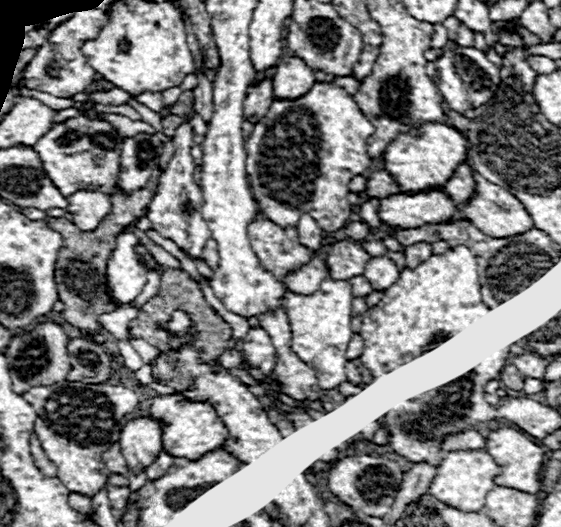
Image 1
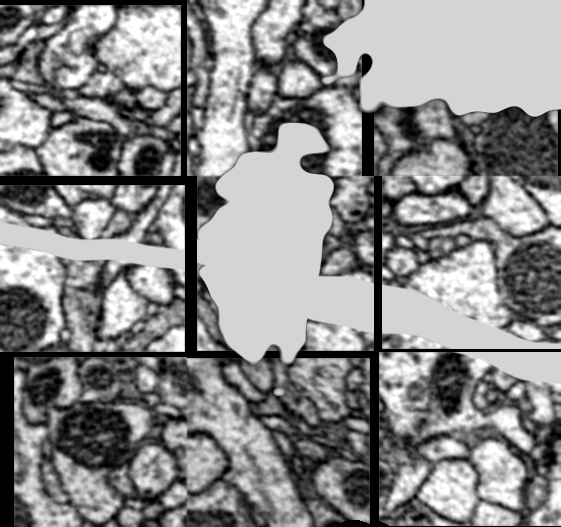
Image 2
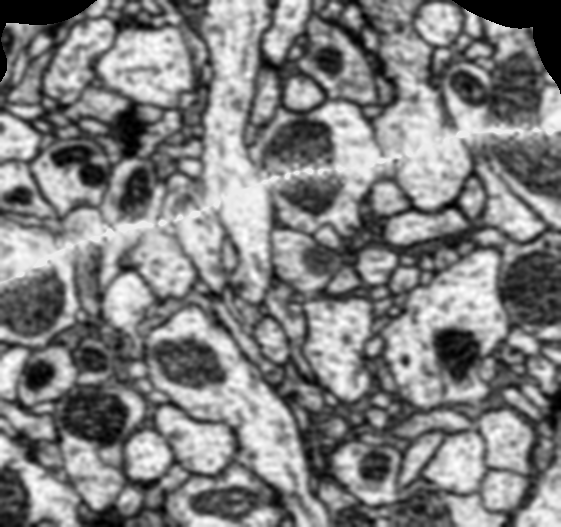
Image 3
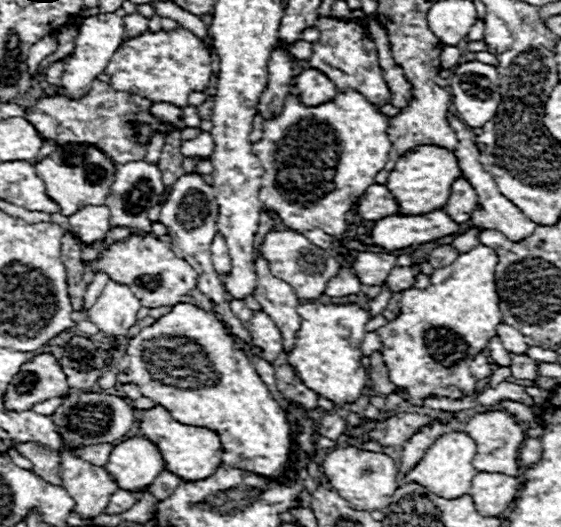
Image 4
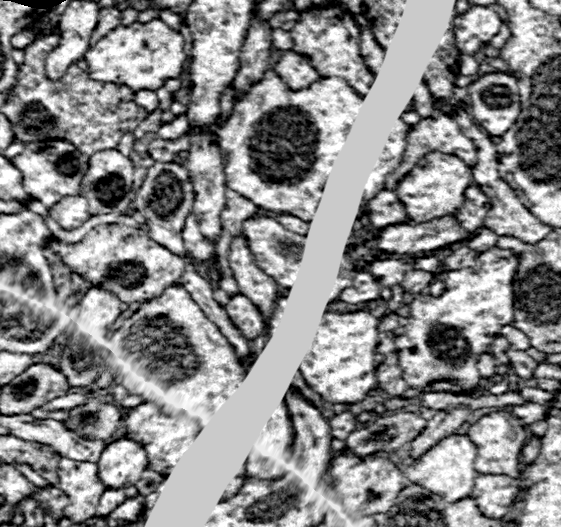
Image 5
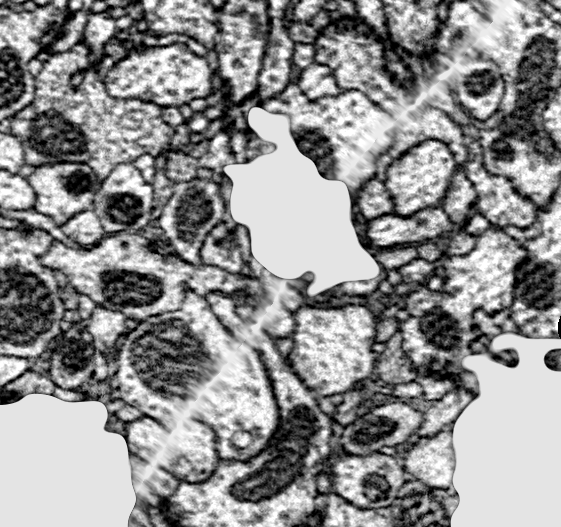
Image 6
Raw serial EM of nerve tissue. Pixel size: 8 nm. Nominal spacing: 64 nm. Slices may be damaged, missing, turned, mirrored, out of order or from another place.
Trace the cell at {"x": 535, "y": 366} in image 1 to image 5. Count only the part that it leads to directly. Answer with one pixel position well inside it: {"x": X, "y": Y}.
{"x": 518, "y": 339}

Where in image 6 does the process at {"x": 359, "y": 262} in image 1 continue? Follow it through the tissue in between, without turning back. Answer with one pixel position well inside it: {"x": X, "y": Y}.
{"x": 391, "y": 261}

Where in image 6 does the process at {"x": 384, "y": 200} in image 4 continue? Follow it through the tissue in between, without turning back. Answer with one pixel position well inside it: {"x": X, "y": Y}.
{"x": 375, "y": 201}

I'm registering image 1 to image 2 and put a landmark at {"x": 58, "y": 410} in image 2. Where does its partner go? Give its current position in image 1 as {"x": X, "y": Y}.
{"x": 45, "y": 389}

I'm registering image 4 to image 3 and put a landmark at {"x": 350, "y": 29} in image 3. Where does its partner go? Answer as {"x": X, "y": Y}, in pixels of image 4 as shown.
{"x": 358, "y": 27}

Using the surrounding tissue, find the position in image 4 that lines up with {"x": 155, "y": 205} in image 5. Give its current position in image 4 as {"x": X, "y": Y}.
{"x": 181, "y": 218}

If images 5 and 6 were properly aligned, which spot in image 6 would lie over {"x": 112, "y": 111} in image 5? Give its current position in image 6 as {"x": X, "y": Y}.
{"x": 133, "y": 128}

